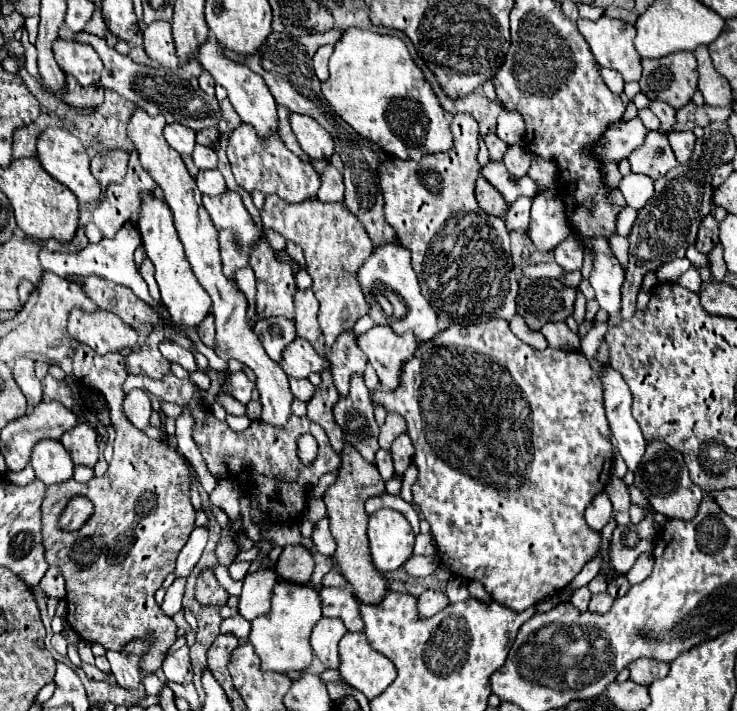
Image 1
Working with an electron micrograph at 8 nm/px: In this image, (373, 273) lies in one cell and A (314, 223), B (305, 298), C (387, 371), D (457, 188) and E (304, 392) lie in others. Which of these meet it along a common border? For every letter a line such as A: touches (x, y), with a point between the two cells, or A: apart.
A: touches (359, 282)
B: apart
C: touches (399, 334)
D: touches (419, 283)
E: apart

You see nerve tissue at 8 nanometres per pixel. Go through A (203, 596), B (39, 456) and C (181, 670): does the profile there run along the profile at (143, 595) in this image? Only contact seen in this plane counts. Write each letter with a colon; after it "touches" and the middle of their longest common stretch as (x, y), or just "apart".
A: apart
B: touches (59, 483)
C: touches (164, 659)

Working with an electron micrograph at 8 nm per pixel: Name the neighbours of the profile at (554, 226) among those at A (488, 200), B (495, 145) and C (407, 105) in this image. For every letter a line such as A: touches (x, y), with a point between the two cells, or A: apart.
A: apart
B: apart
C: apart

